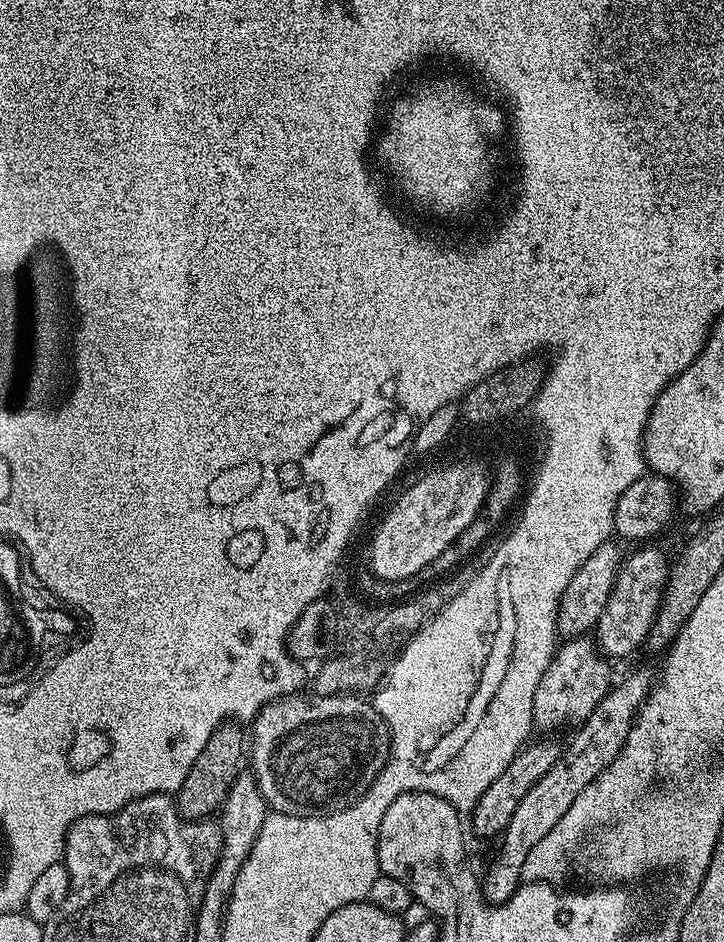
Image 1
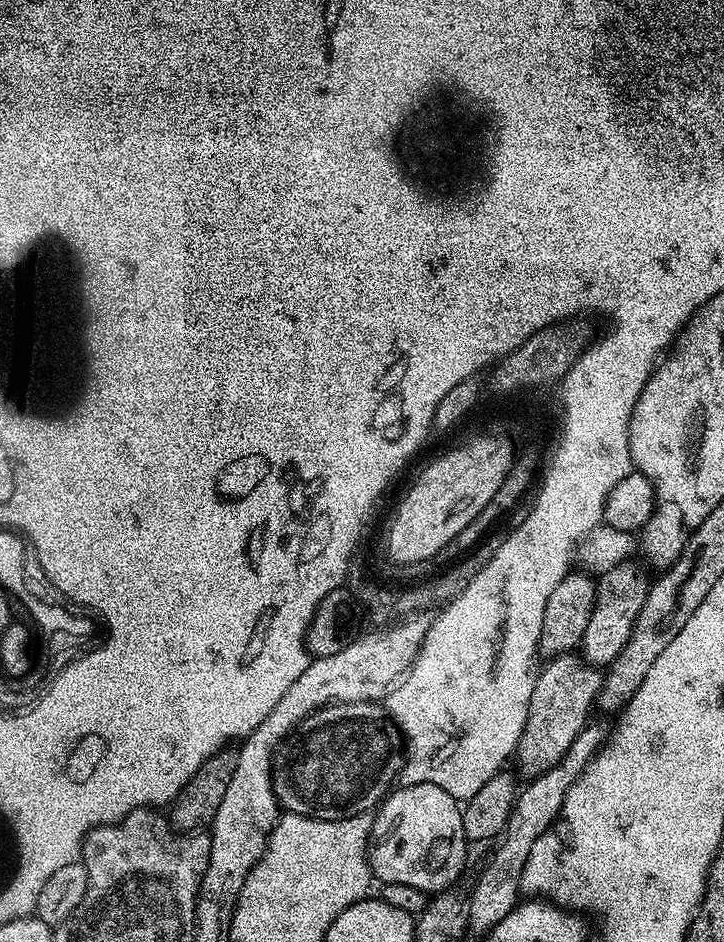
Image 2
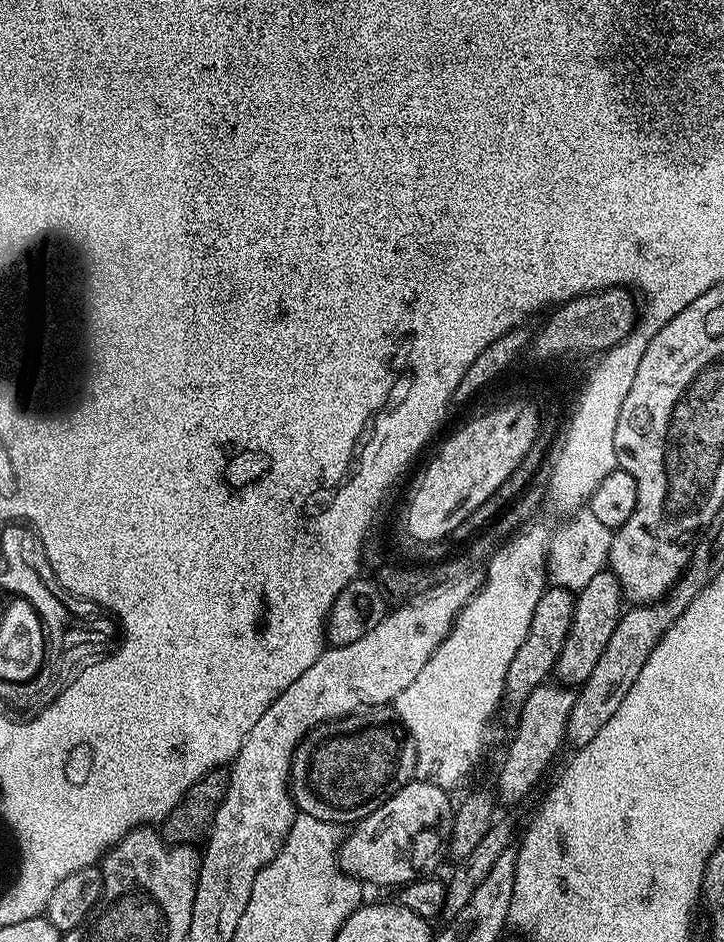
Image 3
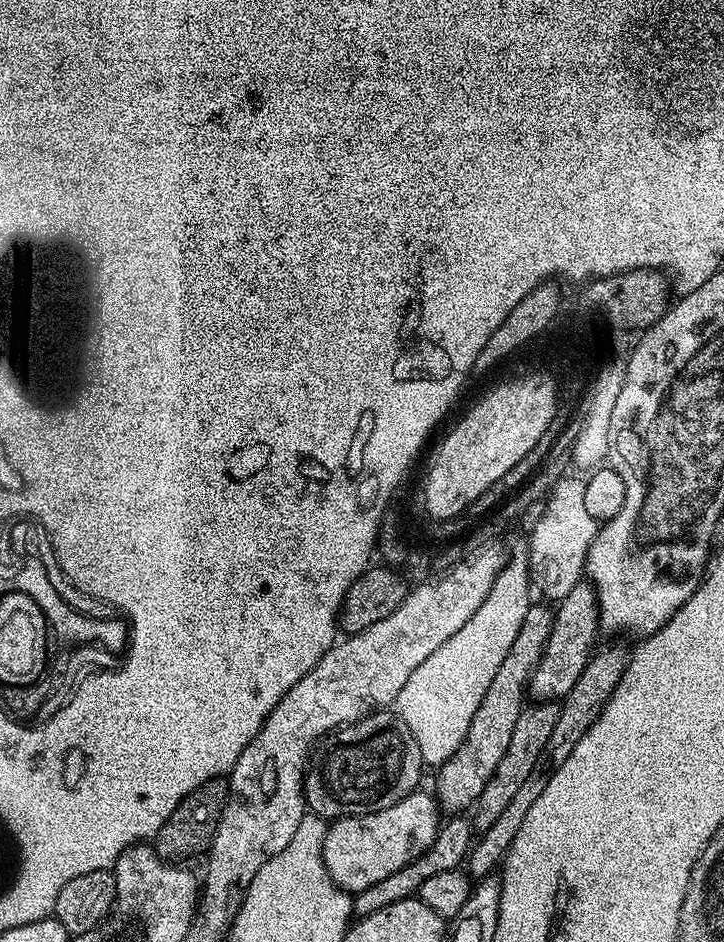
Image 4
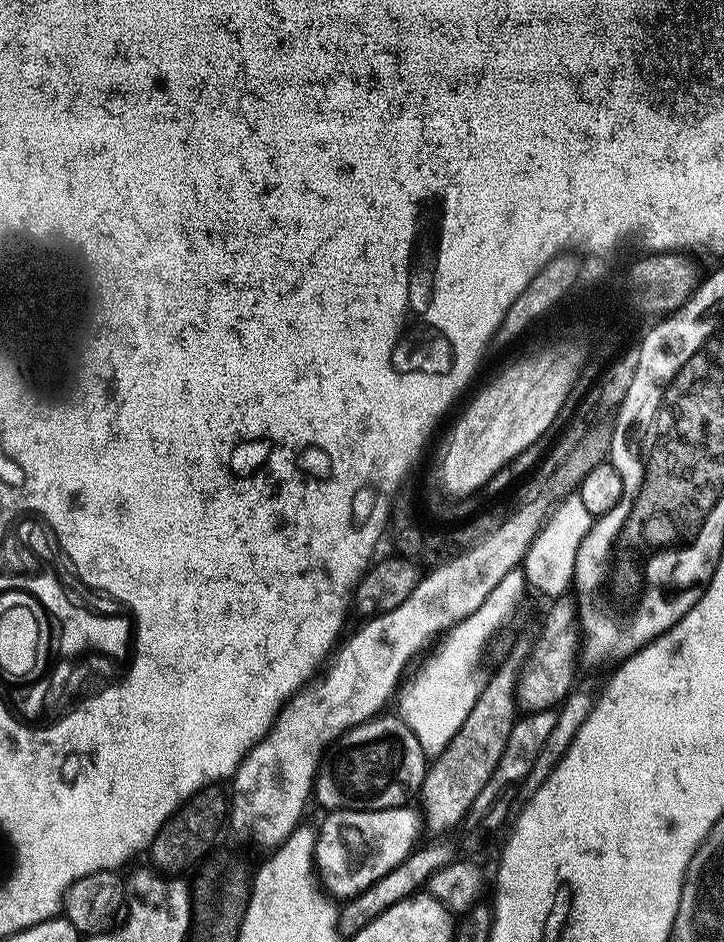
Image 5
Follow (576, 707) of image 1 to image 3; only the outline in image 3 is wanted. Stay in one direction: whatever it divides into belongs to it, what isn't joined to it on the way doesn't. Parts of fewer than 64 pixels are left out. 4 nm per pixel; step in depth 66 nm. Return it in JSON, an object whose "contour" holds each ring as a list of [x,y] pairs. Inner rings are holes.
{"contour":[[[556,682],[539,684],[518,709],[520,716],[516,720],[516,729],[512,732],[512,741],[504,752],[504,761],[500,764],[500,773],[496,776],[495,795],[499,803],[516,804],[528,795],[536,783],[544,776],[544,771],[552,764],[552,759],[565,747],[566,722],[570,710],[576,701],[576,692],[571,687]]]}

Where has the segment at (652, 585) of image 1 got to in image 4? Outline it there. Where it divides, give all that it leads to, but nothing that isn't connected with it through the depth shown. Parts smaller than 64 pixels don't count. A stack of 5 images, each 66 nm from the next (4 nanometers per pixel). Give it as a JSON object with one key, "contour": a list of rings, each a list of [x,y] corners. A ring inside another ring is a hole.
{"contour":[[[581,582],[555,605],[550,638],[544,643],[544,653],[528,681],[527,691],[533,701],[560,702],[566,694],[570,694],[570,690],[574,690],[574,682],[578,682],[593,655],[592,643],[596,640],[596,628],[600,627],[596,590],[591,583]]]}

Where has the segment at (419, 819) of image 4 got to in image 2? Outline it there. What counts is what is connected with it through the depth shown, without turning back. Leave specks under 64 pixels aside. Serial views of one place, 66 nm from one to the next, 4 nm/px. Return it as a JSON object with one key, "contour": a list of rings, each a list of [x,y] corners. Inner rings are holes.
{"contour":[[[404,784],[388,793],[372,816],[372,833],[368,835],[368,864],[381,885],[402,882],[420,892],[437,894],[451,889],[468,860],[469,841],[464,838],[462,804],[433,784]]]}

